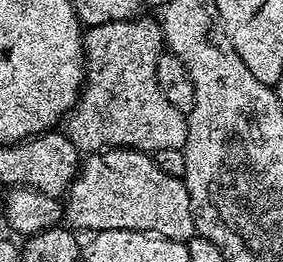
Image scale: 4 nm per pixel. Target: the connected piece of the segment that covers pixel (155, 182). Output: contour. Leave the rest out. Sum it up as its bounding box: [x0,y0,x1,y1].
[64,147,196,241]

